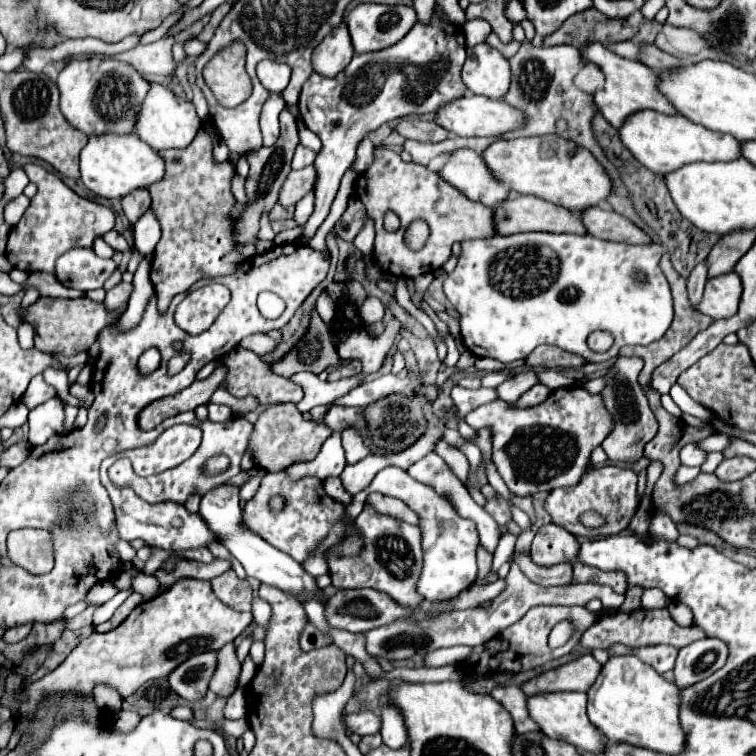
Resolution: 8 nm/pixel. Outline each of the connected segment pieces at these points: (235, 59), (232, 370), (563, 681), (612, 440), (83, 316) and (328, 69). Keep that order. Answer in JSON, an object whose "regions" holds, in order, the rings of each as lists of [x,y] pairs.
{"regions":[[[[237,41],[204,67],[203,78],[220,105],[235,107],[251,95],[252,83],[244,66],[245,46]]],[[[235,347],[233,351],[229,351],[223,357],[223,363],[229,367],[229,375],[227,375],[227,389],[231,395],[235,397],[247,397],[247,395],[257,395],[261,405],[275,405],[275,403],[285,403],[285,401],[293,401],[299,403],[303,397],[303,391],[299,385],[295,385],[289,379],[283,379],[275,373],[271,373],[267,369],[267,363],[263,363],[255,353],[243,349],[243,347]]],[[[591,653],[561,665],[553,671],[543,673],[537,679],[531,679],[521,685],[527,695],[541,695],[541,693],[557,693],[557,691],[587,691],[597,675],[601,673],[601,665],[595,661]]],[[[617,357],[617,361],[611,365],[611,369],[605,375],[605,389],[601,391],[601,399],[609,415],[613,417],[613,429],[603,441],[603,449],[609,459],[613,461],[637,461],[643,457],[643,445],[645,441],[653,439],[653,433],[657,433],[657,421],[647,405],[647,397],[637,383],[637,375],[643,367],[643,361],[637,357]]],[[[41,297],[25,313],[27,321],[35,327],[35,347],[49,355],[77,355],[89,351],[97,339],[97,333],[109,323],[109,313],[105,313],[103,303],[95,303],[87,297],[79,299],[51,299]]],[[[341,23],[313,51],[313,71],[321,77],[335,77],[349,65],[353,55],[349,31],[345,29],[345,23]]]]}

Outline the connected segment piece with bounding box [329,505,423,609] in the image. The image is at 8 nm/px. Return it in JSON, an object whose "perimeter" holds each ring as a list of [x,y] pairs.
{"perimeter":[[[369,505],[357,517],[357,529],[365,533],[365,553],[361,557],[341,557],[329,561],[329,573],[335,587],[373,587],[389,593],[407,609],[417,609],[421,605],[421,595],[417,593],[417,581],[423,569],[421,551],[421,529],[391,519],[373,511]]]}

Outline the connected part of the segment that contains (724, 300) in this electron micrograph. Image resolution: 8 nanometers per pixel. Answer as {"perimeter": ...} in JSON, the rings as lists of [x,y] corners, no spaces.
{"perimeter":[[[737,273],[715,277],[705,285],[705,295],[697,311],[709,315],[711,319],[733,317],[739,309],[741,295],[743,295],[743,285]]]}

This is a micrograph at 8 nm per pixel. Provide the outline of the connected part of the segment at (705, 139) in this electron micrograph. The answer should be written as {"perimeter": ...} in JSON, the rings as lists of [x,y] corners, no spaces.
{"perimeter":[[[641,111],[629,117],[625,125],[619,129],[625,147],[633,153],[633,157],[659,175],[669,175],[683,165],[695,161],[735,161],[741,157],[741,141],[731,135],[711,131],[703,125],[689,121],[683,115],[663,115],[653,111]]]}

